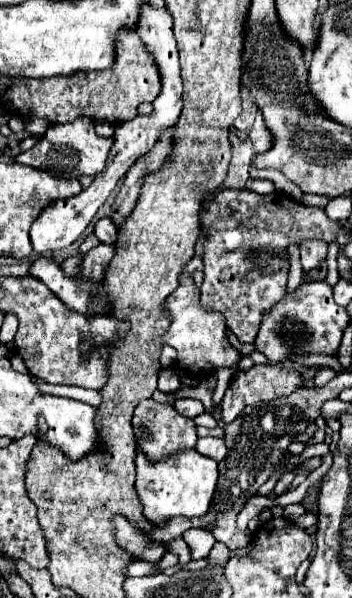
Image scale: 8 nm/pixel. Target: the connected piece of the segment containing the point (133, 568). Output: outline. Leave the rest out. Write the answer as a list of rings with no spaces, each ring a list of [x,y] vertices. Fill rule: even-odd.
[[[133,561],[127,565],[127,575],[129,577],[139,577],[139,575],[149,575],[153,565],[143,565],[141,561]]]

